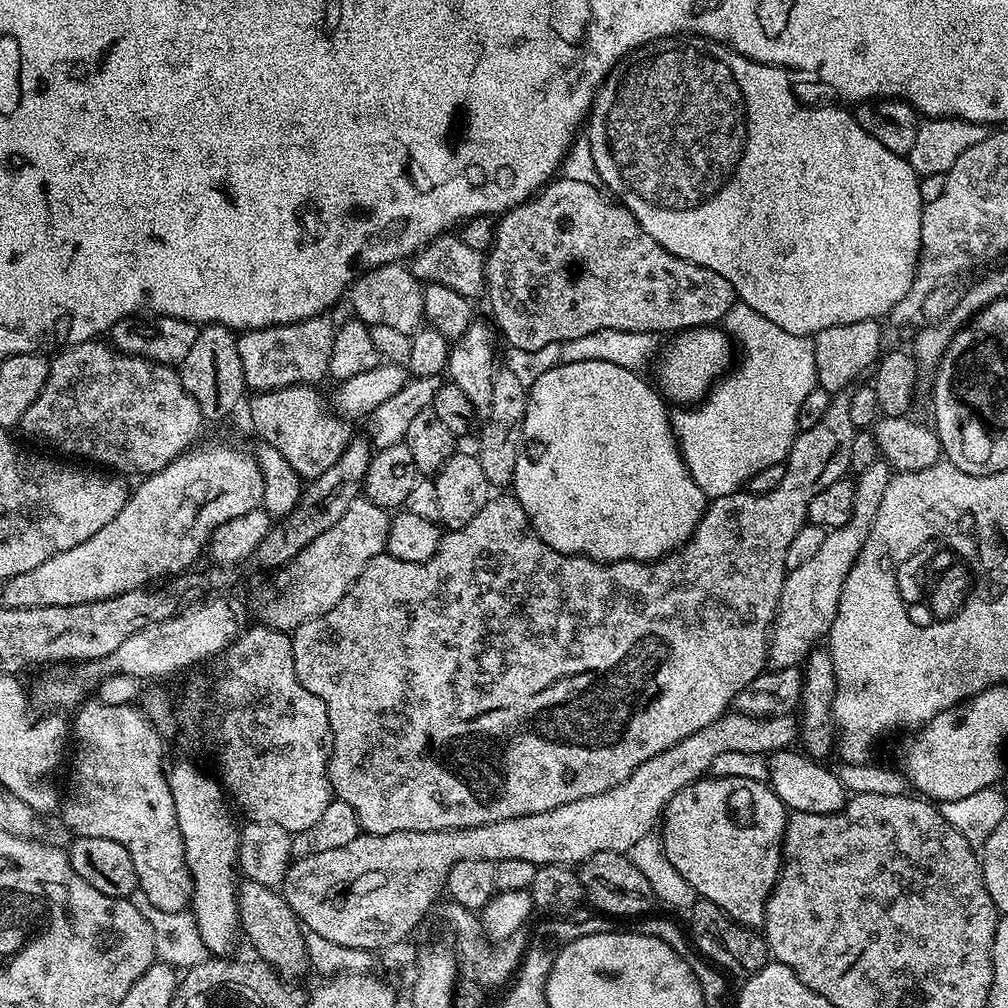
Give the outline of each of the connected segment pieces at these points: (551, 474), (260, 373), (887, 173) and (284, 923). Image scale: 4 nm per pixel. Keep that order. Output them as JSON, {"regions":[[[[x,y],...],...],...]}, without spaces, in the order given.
{"regions":[[[[587,360],[569,364],[557,363],[555,367],[546,369],[528,388],[528,405],[522,426],[518,462],[514,466],[514,478],[510,485],[516,501],[522,506],[522,510],[526,510],[533,530],[539,534],[542,542],[546,542],[554,550],[571,556],[589,556],[591,560],[599,560],[605,564],[613,564],[616,560],[661,560],[663,556],[669,556],[691,538],[692,531],[704,517],[706,497],[698,482],[694,482],[683,456],[680,455],[680,445],[676,443],[676,434],[672,431],[670,408],[665,397],[651,383],[648,385],[640,372],[614,366],[614,362]]],[[[331,315],[306,318],[302,322],[293,324],[279,324],[269,328],[255,328],[249,332],[240,332],[236,338],[238,358],[242,358],[242,374],[245,385],[253,393],[269,392],[275,388],[285,388],[295,384],[319,385],[320,379],[328,376],[330,366],[330,346],[334,346],[336,328],[332,324]]],[[[699,34],[665,36],[663,40],[652,40],[648,44],[641,44],[639,48],[633,48],[624,59],[619,60],[612,67],[612,72],[604,79],[603,86],[597,90],[592,107],[586,117],[586,135],[590,142],[590,150],[594,154],[594,166],[600,175],[600,184],[619,203],[628,208],[630,214],[634,214],[634,218],[638,218],[638,226],[642,226],[642,230],[646,230],[646,234],[650,234],[650,238],[654,238],[654,242],[658,242],[658,246],[670,250],[670,254],[674,254],[686,262],[706,266],[706,270],[714,270],[714,274],[722,274],[722,278],[726,278],[726,282],[730,282],[730,286],[736,292],[739,303],[750,306],[750,310],[762,314],[762,318],[774,322],[774,326],[782,326],[782,330],[786,330],[786,334],[798,334],[799,336],[811,338],[830,326],[887,317],[888,311],[894,306],[894,302],[900,301],[902,294],[906,294],[906,290],[910,290],[910,282],[914,282],[916,263],[920,257],[920,213],[922,203],[919,184],[921,177],[917,176],[915,170],[908,165],[905,157],[886,150],[886,146],[882,146],[882,142],[878,142],[878,138],[870,138],[870,134],[866,134],[866,130],[862,130],[862,126],[858,126],[855,115],[849,109],[847,112],[844,108],[803,108],[800,105],[799,98],[792,93],[792,84],[788,81],[788,76],[789,73],[785,69],[775,64],[754,62],[750,58],[738,54],[734,49],[728,48],[725,44],[719,44],[716,40],[711,40],[708,36]]],[[[241,879],[236,889],[236,905],[240,911],[240,931],[243,939],[246,938],[252,943],[252,948],[256,951],[253,953],[259,959],[288,982],[296,982],[299,976],[309,974],[305,929],[277,889],[258,886],[258,882]]]]}

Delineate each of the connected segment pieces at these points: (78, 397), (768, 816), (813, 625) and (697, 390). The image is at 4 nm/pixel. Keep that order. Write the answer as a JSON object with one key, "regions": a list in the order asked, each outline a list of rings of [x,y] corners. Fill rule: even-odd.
{"regions":[[[[97,338],[71,344],[51,357],[46,386],[42,386],[42,394],[38,394],[34,406],[22,414],[18,428],[52,448],[61,448],[76,456],[89,456],[100,463],[97,465],[113,473],[137,472],[137,477],[143,478],[162,470],[177,456],[189,451],[197,443],[200,424],[202,417],[198,402],[194,402],[186,386],[182,386],[175,367],[156,364],[141,356],[127,356],[125,352],[117,352],[111,343]]],[[[716,777],[695,780],[690,786],[678,790],[662,817],[662,843],[670,866],[696,892],[702,900],[714,902],[736,924],[753,930],[763,929],[766,901],[780,876],[784,831],[790,812],[785,808],[767,783],[752,781],[744,777]]],[[[879,458],[855,477],[856,494],[854,510],[846,526],[833,528],[822,542],[822,550],[802,566],[791,569],[785,575],[784,589],[780,595],[780,606],[772,622],[768,659],[773,669],[795,668],[825,639],[838,614],[838,602],[842,598],[842,586],[854,566],[862,546],[872,529],[874,518],[878,518],[878,506],[890,486],[894,472],[887,460]]],[[[720,326],[685,328],[684,331],[675,333],[669,340],[672,341],[665,348],[663,345],[654,364],[654,368],[657,368],[655,383],[673,405],[674,403],[676,406],[695,405],[703,400],[711,392],[713,384],[733,367],[733,341]]]]}

